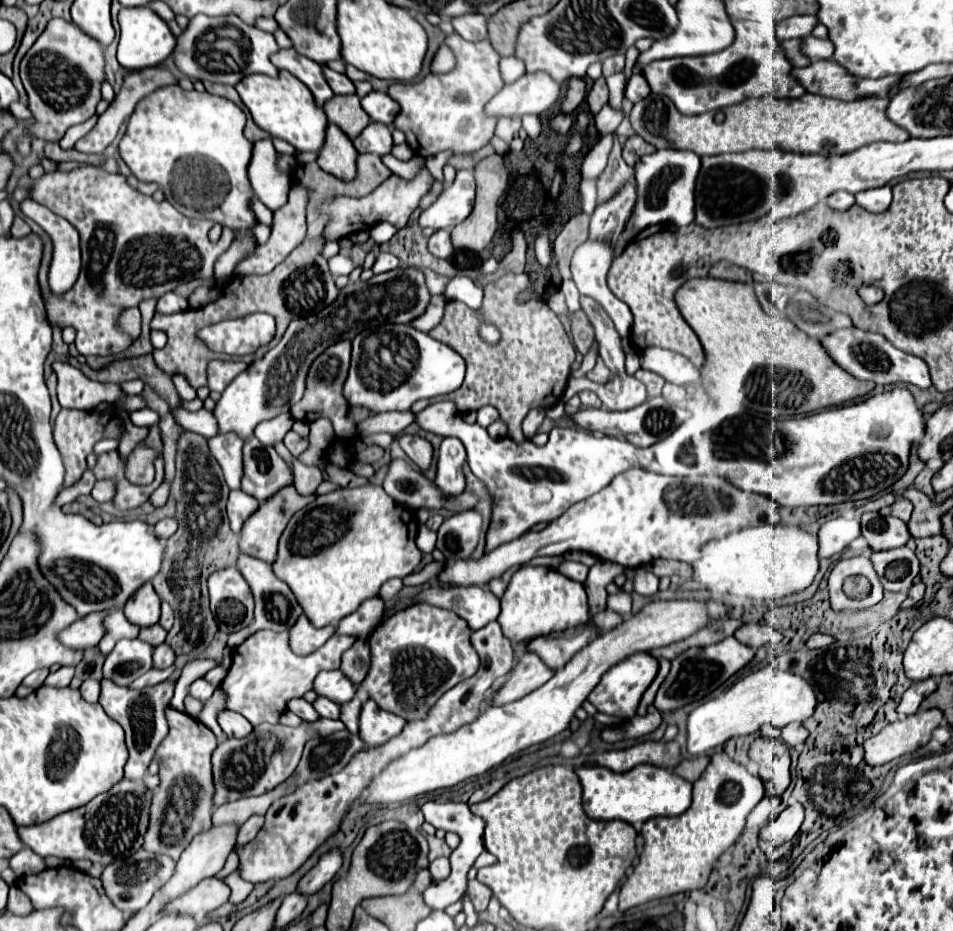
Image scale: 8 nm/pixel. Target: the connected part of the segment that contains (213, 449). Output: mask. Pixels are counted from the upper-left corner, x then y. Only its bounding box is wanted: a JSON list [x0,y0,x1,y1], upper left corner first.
[208,433,244,489]

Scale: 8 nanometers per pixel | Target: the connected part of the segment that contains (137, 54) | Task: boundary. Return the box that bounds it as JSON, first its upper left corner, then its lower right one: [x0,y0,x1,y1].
[118,7,176,69]

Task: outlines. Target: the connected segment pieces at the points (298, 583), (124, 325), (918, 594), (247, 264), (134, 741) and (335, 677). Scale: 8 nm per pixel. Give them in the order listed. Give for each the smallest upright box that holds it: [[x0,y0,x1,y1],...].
[[272,485,422,627],[118,307,140,335],[902,583,924,607],[242,183,308,275],[100,679,174,777],[314,671,356,705]]

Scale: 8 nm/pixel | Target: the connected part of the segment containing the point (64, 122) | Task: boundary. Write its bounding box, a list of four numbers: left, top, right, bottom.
[20,19,104,141]

